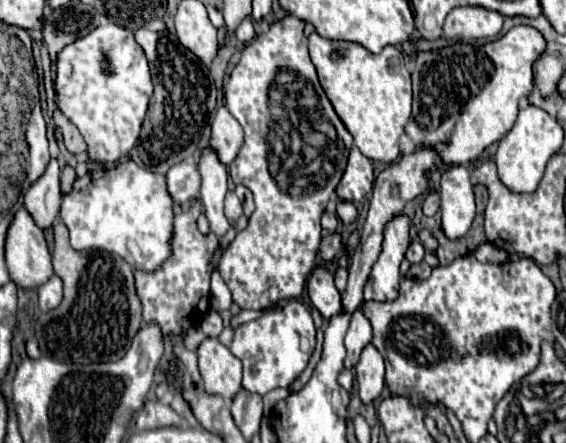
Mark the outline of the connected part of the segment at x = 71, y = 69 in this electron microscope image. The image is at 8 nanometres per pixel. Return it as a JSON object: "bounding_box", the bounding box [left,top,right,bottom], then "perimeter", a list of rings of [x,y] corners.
{"bounding_box":[54,23,152,163],"perimeter":[[[106,23],[58,53],[54,81],[56,107],[78,127],[92,163],[116,163],[130,153],[140,137],[144,109],[152,91],[148,61],[130,29]]]}

